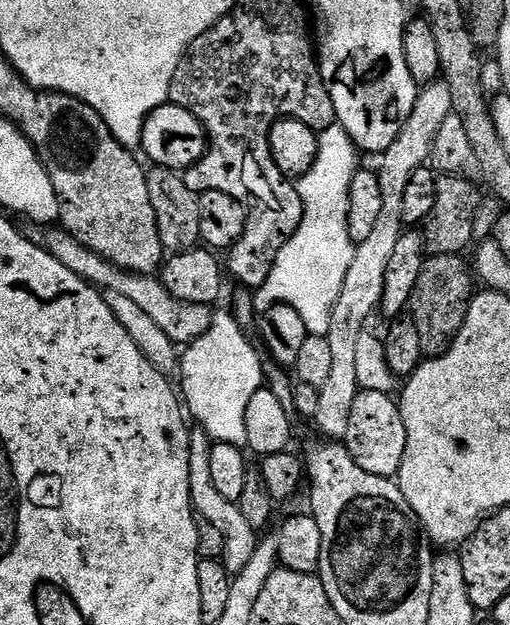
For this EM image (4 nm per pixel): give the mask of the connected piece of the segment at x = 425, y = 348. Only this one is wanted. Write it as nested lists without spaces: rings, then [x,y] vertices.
[[[452,254],[427,255],[420,278],[416,278],[416,290],[412,290],[408,316],[416,330],[420,330],[421,352],[425,359],[434,359],[446,353],[460,326],[464,326],[468,306],[476,295],[476,277],[471,265],[464,261],[462,256]]]

